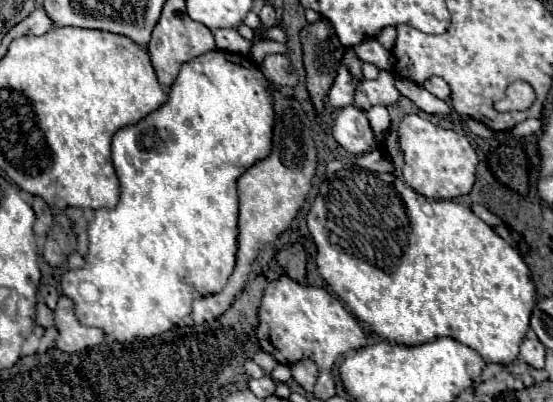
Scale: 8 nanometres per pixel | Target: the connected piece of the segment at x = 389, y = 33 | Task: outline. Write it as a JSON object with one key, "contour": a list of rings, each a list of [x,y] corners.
{"contour":[[[386,26],[378,36],[376,40],[386,48],[386,50],[392,50],[394,48],[394,42],[396,42],[396,28],[394,26]]]}

